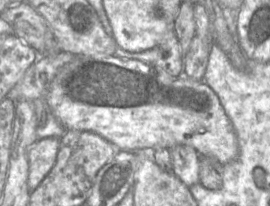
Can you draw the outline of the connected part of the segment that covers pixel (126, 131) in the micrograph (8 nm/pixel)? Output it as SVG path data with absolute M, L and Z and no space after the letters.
M76 55L58 70L49 85L46 102L65 131L94 132L117 150L144 153L153 159L157 149L188 145L200 156L215 159L222 165L238 156L239 144L235 129L214 91L204 81L169 76L155 64L121 59L114 55Z

